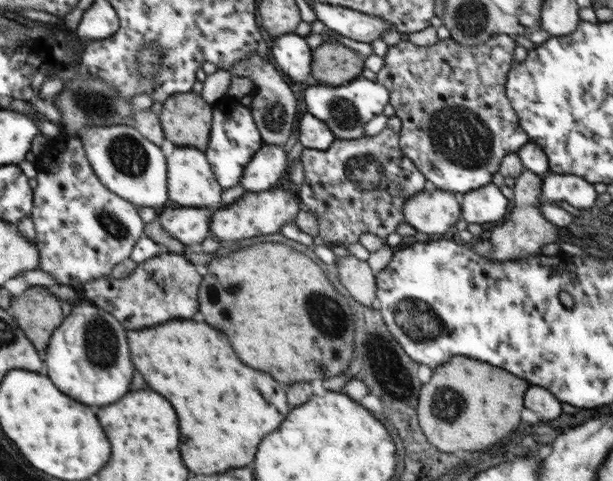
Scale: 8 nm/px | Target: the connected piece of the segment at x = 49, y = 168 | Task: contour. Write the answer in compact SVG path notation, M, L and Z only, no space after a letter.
M61 136L50 140L33 165L38 185L33 190L31 219L36 230L35 243L40 251L38 270L52 275L58 284L79 289L88 280L110 275L116 264L131 258L134 245L145 236L145 223L134 204L114 194L100 182L78 136Z

